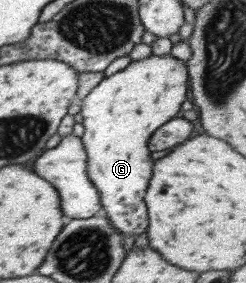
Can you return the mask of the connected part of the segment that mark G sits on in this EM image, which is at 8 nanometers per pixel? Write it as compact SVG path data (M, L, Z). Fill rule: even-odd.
M151 53L141 61L130 62L124 69L101 81L80 101L83 133L82 147L86 153L86 175L98 191L102 215L108 223L125 236L128 245L136 235L146 229L146 209L144 209L144 191L152 175L152 157L148 150L148 139L158 127L164 125L180 111L180 104L186 101L187 65L174 57L156 56Z

